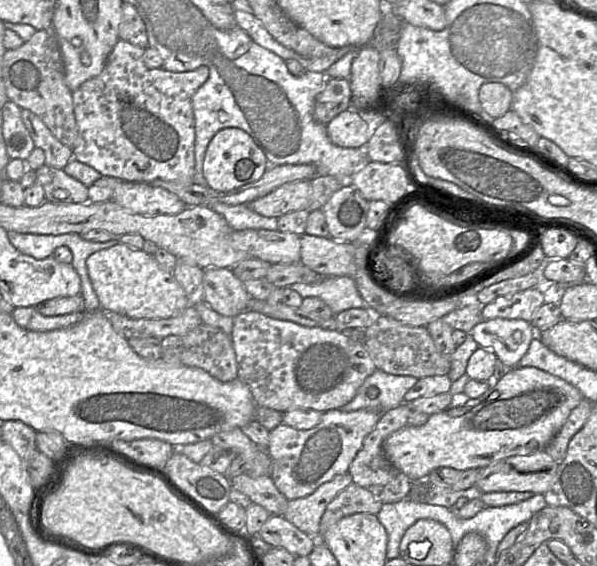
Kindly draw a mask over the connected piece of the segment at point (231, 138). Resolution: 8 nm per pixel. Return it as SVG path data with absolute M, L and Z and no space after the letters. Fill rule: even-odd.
M240 128L219 130L207 146L203 160L203 175L208 188L215 192L231 192L246 184L256 182L269 168L262 150L252 137Z

